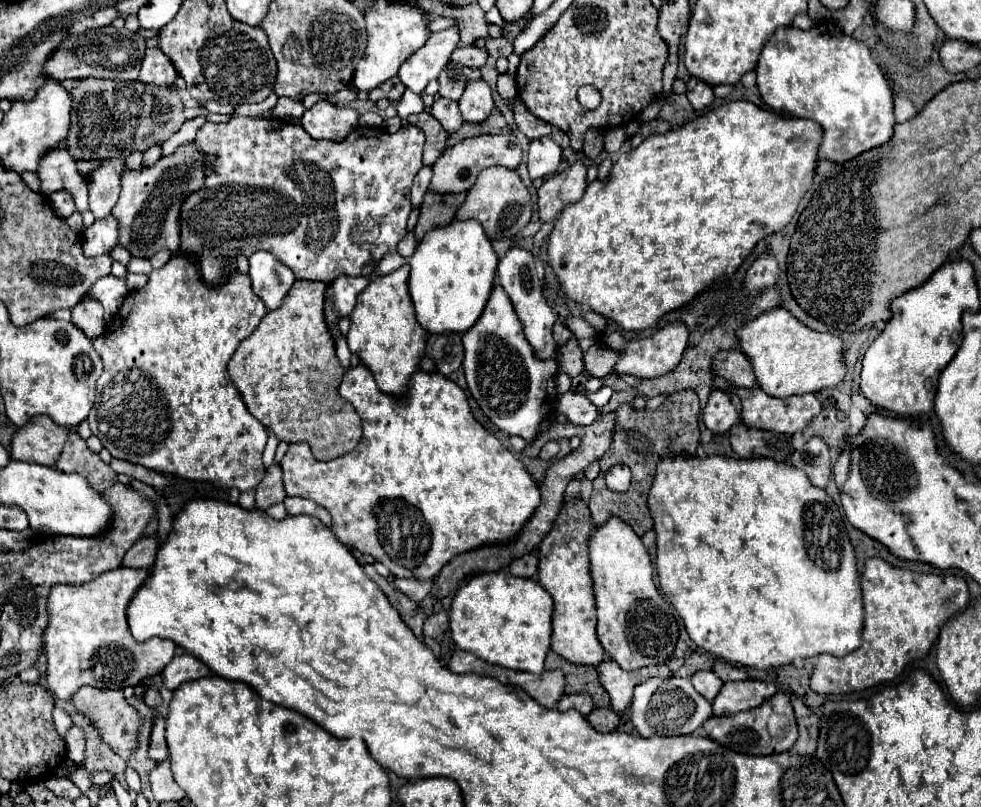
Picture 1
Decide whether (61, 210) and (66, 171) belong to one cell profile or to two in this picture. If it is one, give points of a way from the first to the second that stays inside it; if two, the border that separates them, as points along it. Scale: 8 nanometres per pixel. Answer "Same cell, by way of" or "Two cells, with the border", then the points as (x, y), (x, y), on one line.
Two cells, with the border (48, 196), (51, 195), (51, 193), (56, 193), (60, 190), (69, 191), (69, 193), (73, 196), (73, 199), (75, 200), (76, 212)

